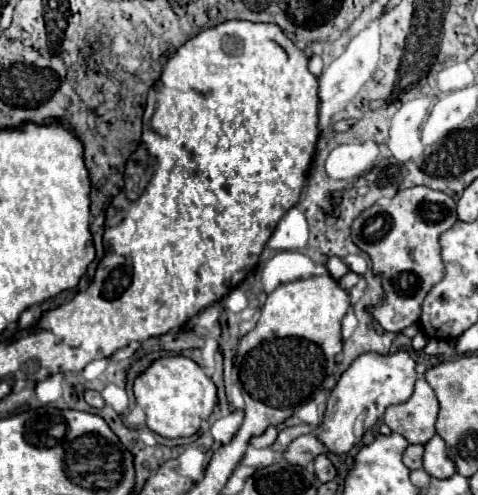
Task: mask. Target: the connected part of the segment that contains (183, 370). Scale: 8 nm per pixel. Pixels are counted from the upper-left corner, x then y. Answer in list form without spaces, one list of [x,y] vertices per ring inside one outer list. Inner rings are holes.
[[[160,356],[134,380],[136,404],[146,412],[146,426],[164,438],[192,436],[216,406],[216,386],[186,356]]]

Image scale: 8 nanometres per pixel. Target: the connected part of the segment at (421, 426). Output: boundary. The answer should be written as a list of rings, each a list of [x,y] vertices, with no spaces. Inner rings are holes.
[[[424,378],[416,380],[414,394],[404,404],[388,406],[384,422],[392,432],[402,434],[410,444],[426,444],[434,436],[438,400]]]

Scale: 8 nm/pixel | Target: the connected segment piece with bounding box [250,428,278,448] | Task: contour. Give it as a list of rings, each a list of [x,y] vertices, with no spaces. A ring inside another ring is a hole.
[[[272,428],[272,430],[266,430],[266,434],[262,434],[262,436],[258,436],[258,438],[252,438],[250,444],[252,444],[254,448],[268,448],[268,446],[274,444],[276,436],[278,436],[278,432],[276,432],[276,428]]]

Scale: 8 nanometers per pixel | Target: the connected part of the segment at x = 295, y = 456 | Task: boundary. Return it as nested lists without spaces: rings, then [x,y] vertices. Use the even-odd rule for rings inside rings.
[[[306,434],[306,436],[298,436],[296,440],[292,440],[292,444],[282,452],[282,456],[292,464],[306,466],[322,452],[326,452],[322,442],[314,434]]]

